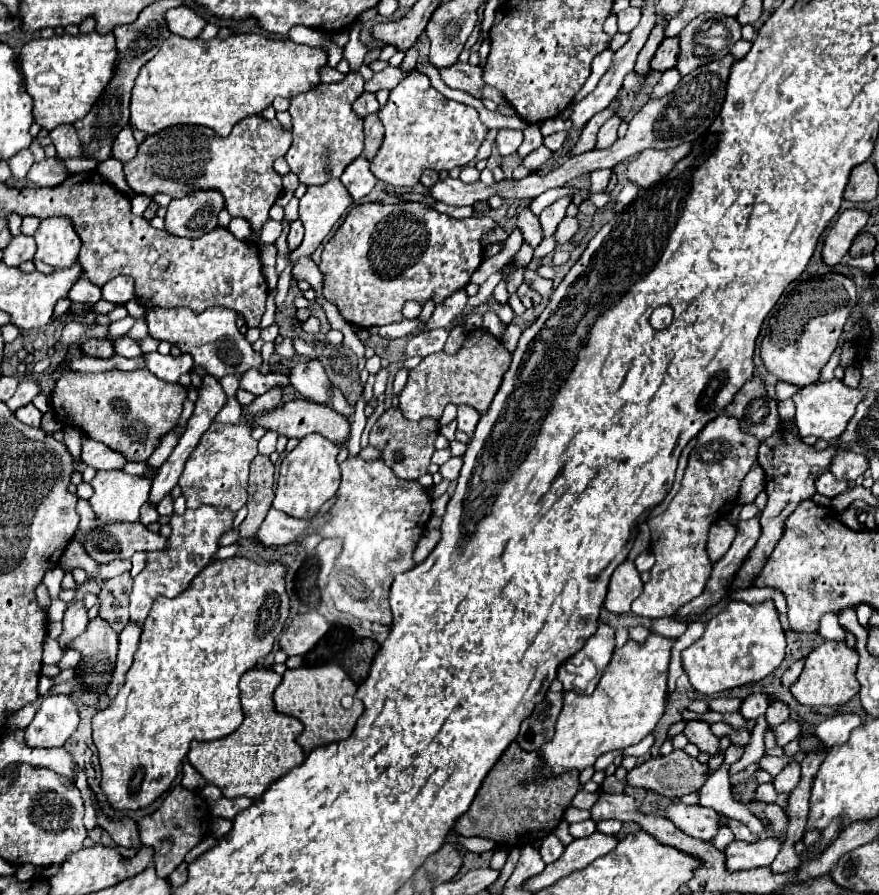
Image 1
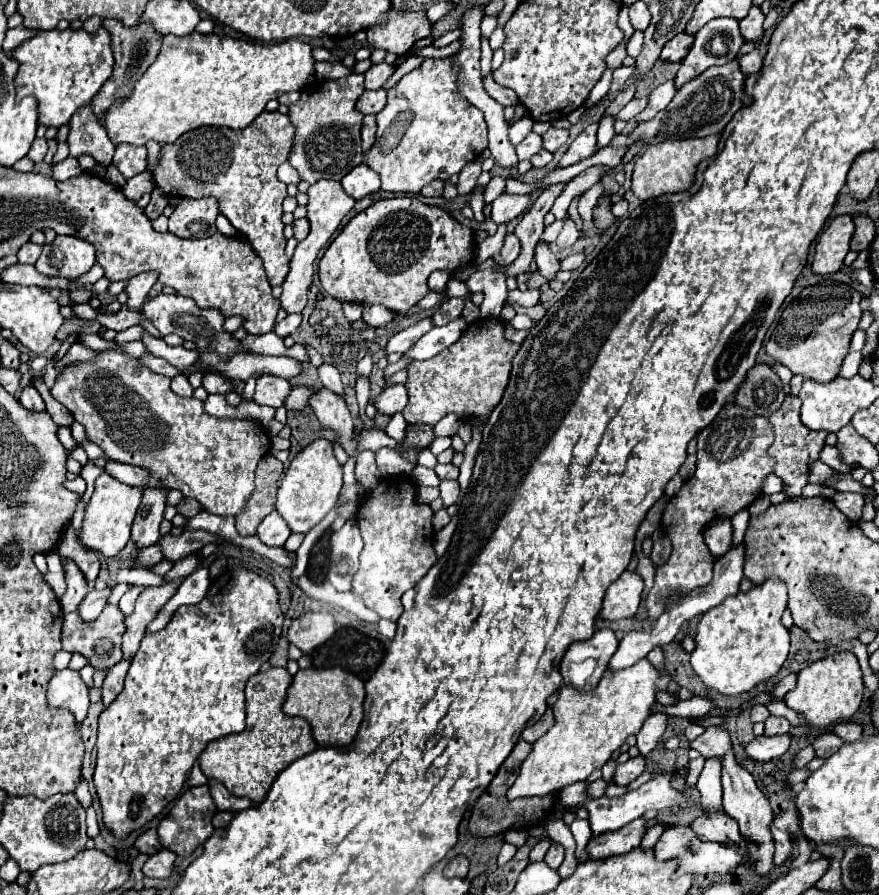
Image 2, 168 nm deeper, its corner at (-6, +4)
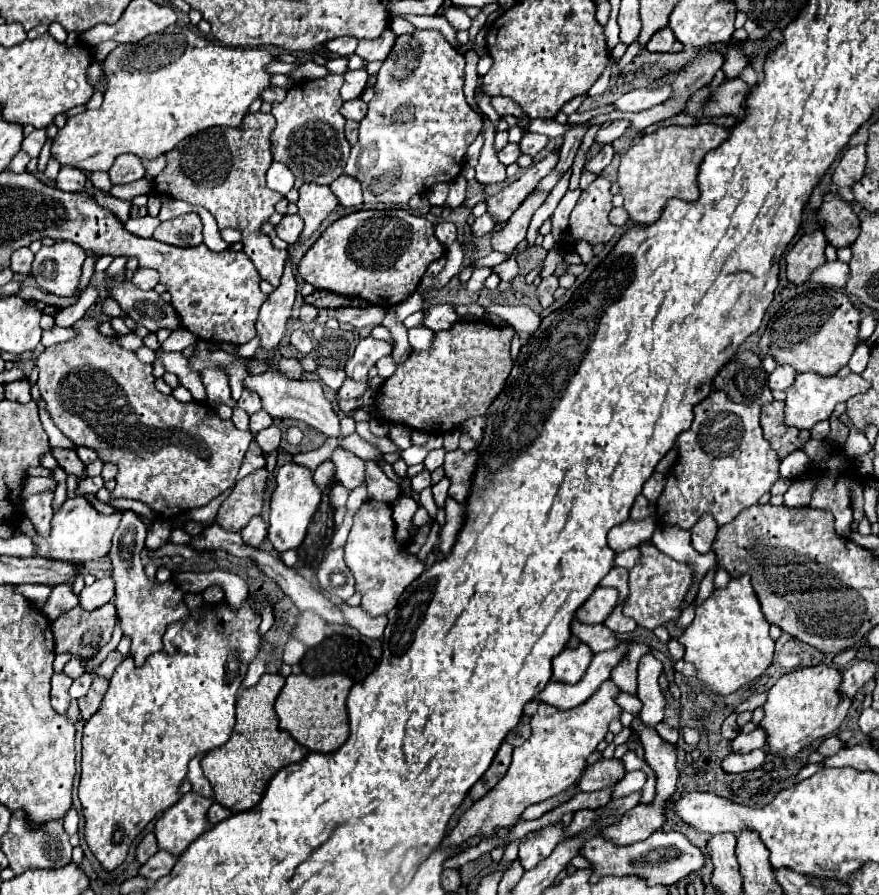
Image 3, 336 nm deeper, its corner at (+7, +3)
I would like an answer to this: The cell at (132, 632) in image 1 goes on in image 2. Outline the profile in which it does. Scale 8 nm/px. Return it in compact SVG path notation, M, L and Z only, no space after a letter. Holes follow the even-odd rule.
M120 661L108 671L108 675L104 679L104 685L102 685L104 707L108 707L116 699L116 695L124 689L124 677L128 673L128 667L130 667L130 661Z

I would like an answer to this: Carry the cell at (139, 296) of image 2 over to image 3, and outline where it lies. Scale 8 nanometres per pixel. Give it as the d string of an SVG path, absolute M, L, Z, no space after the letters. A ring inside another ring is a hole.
M139 268L135 274L133 274L133 280L131 280L137 288L141 290L153 290L155 284L159 282L159 274L155 270L147 270L147 268Z

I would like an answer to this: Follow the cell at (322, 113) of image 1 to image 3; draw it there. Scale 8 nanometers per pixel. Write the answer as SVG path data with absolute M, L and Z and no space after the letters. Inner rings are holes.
M329 74L327 78L319 78L319 80L309 80L309 82L301 82L297 86L293 86L287 92L287 98L283 102L275 102L271 114L277 120L275 132L271 134L271 150L273 150L273 160L275 162L283 162L295 178L303 180L303 182L315 182L315 184L331 184L333 180L337 180L343 174L343 168L347 164L349 158L349 142L345 138L345 118L339 114L339 108L343 104L341 100L341 90L343 86L343 76L339 74Z

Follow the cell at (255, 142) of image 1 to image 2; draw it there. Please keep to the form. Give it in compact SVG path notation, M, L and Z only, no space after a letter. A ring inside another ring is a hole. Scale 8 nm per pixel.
M264 111L242 131L226 127L200 127L184 133L176 143L162 147L160 163L152 171L156 185L166 195L188 199L214 197L220 213L234 225L236 231L248 237L252 249L264 261L270 285L282 285L290 269L284 253L286 237L282 223L286 185L278 181L276 169L288 159L292 139L294 127L290 119L280 111Z

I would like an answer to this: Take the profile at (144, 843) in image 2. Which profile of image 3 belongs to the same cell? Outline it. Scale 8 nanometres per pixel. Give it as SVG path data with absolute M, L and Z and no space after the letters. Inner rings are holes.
M147 834L147 836L139 842L139 846L137 846L137 860L143 864L143 862L147 862L155 852L157 852L157 840L155 840L153 834Z

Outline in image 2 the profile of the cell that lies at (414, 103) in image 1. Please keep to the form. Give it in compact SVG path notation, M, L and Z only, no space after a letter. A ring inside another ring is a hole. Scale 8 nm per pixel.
M424 59L422 65L410 73L406 73L396 87L388 89L388 103L376 115L378 131L376 143L370 151L364 153L364 163L374 169L382 179L382 191L388 193L420 193L424 185L434 179L450 179L460 173L468 161L480 157L480 153L488 147L488 129L484 123L484 115L480 109L472 107L468 99L458 91L458 67L452 65L452 59Z

